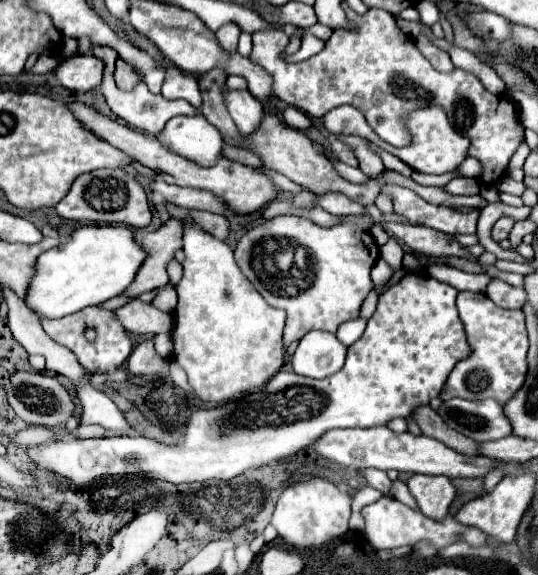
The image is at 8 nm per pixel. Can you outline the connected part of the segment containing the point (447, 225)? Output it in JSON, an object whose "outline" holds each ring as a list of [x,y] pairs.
{"outline":[[[382,184],[380,194],[392,198],[394,212],[410,220],[412,224],[430,226],[446,234],[474,234],[478,210],[452,210],[424,202],[416,192],[396,184]]]}

